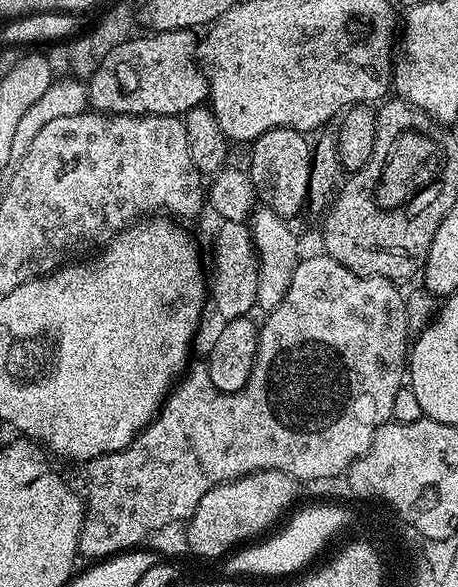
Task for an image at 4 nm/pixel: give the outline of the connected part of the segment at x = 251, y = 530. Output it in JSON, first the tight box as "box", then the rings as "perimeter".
{"box":[186,471,299,560],"perimeter":[[[253,471],[242,479],[208,489],[208,493],[200,497],[200,505],[196,505],[192,517],[186,523],[189,550],[202,559],[221,560],[231,549],[269,532],[269,527],[294,507],[292,505],[298,495],[298,487],[299,484],[292,476],[279,471]]]}

